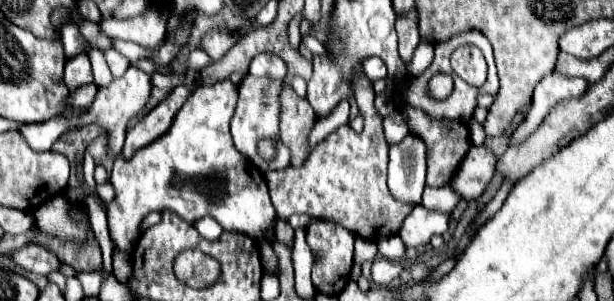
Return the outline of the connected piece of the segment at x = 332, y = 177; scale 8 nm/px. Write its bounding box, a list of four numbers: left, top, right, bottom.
[265,65,411,241]

